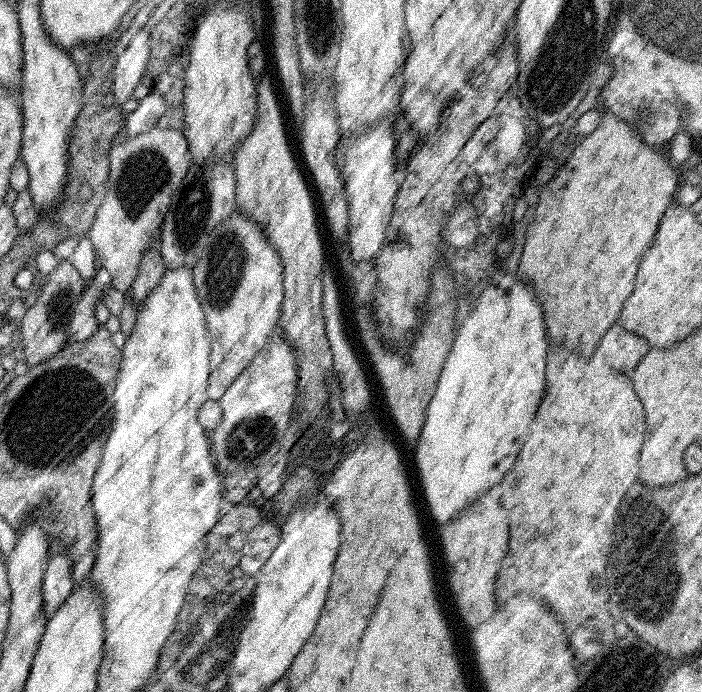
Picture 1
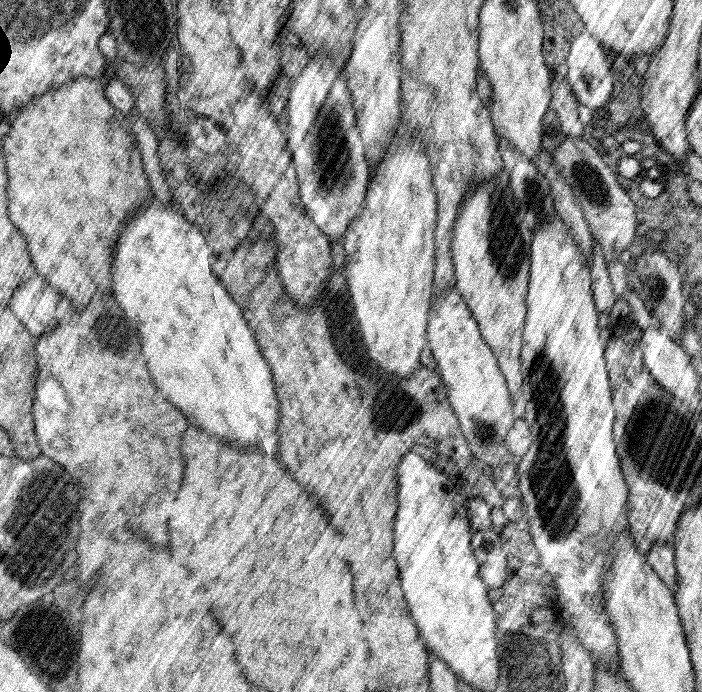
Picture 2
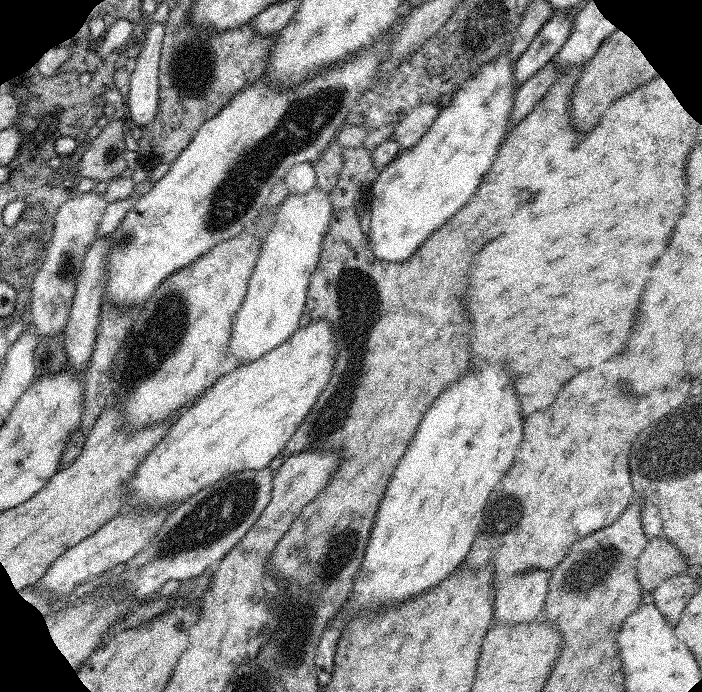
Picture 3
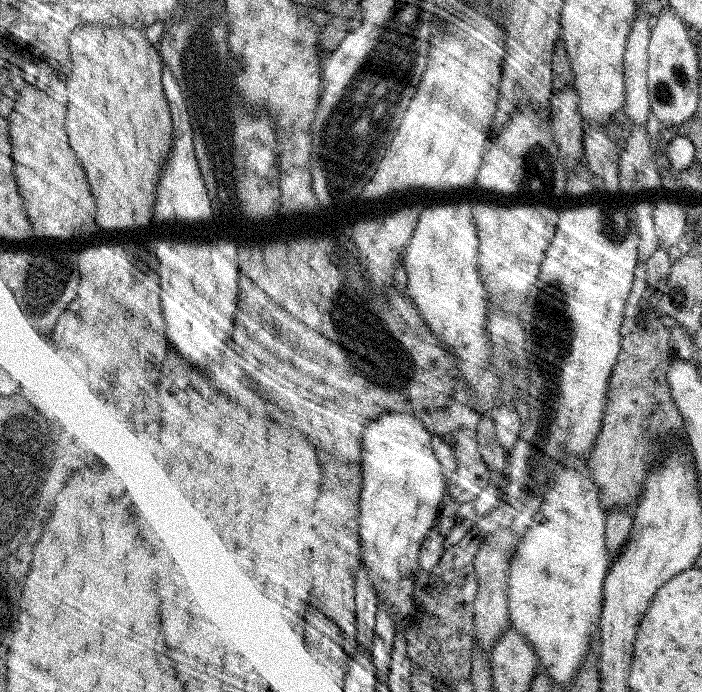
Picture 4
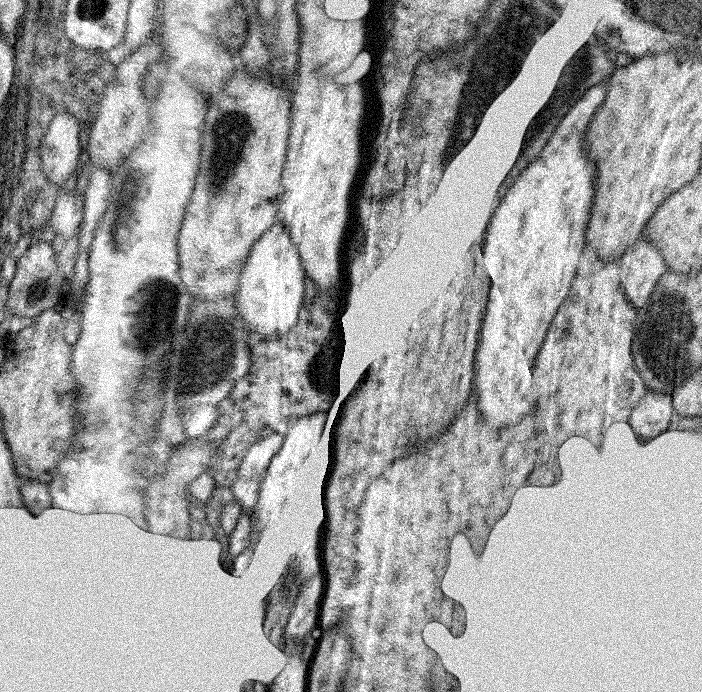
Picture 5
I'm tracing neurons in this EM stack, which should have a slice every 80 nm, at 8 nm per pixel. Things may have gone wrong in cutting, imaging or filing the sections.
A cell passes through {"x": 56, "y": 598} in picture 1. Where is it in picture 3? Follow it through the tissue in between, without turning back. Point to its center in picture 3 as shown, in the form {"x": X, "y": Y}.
{"x": 271, "y": 22}

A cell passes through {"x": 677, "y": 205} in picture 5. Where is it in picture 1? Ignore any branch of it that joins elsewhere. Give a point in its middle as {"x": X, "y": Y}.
{"x": 676, "y": 277}

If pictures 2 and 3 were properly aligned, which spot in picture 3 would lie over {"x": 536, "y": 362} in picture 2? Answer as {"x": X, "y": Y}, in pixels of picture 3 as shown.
{"x": 235, "y": 207}

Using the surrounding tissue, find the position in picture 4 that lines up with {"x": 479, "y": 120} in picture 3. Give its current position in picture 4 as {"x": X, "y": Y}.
{"x": 388, "y": 587}

